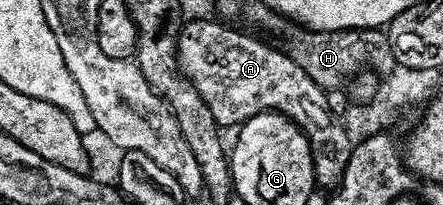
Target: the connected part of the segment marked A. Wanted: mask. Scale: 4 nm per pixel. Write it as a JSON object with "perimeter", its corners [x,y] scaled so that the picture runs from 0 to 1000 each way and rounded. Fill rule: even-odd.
{"perimeter":[[[492,98],[481,102],[429,107],[422,127],[418,112],[402,176],[400,273],[411,366],[438,415],[442,449],[451,449],[460,507],[470,517],[470,546],[479,546],[483,590],[494,620],[526,615],[528,624],[591,541],[639,556],[682,634],[700,693],[711,893],[720,912],[761,912],[777,859],[777,820],[786,820],[786,761],[795,707],[765,561],[754,561],[745,541],[745,498],[736,483],[743,478],[738,444],[722,434],[713,390],[704,390],[704,371],[695,371],[695,351],[686,351],[686,332],[677,332],[677,312],[668,312],[668,293],[659,293],[652,263],[625,220],[607,224],[605,210],[571,185],[571,176],[582,180],[571,161],[549,156],[526,122],[503,117]]]}

